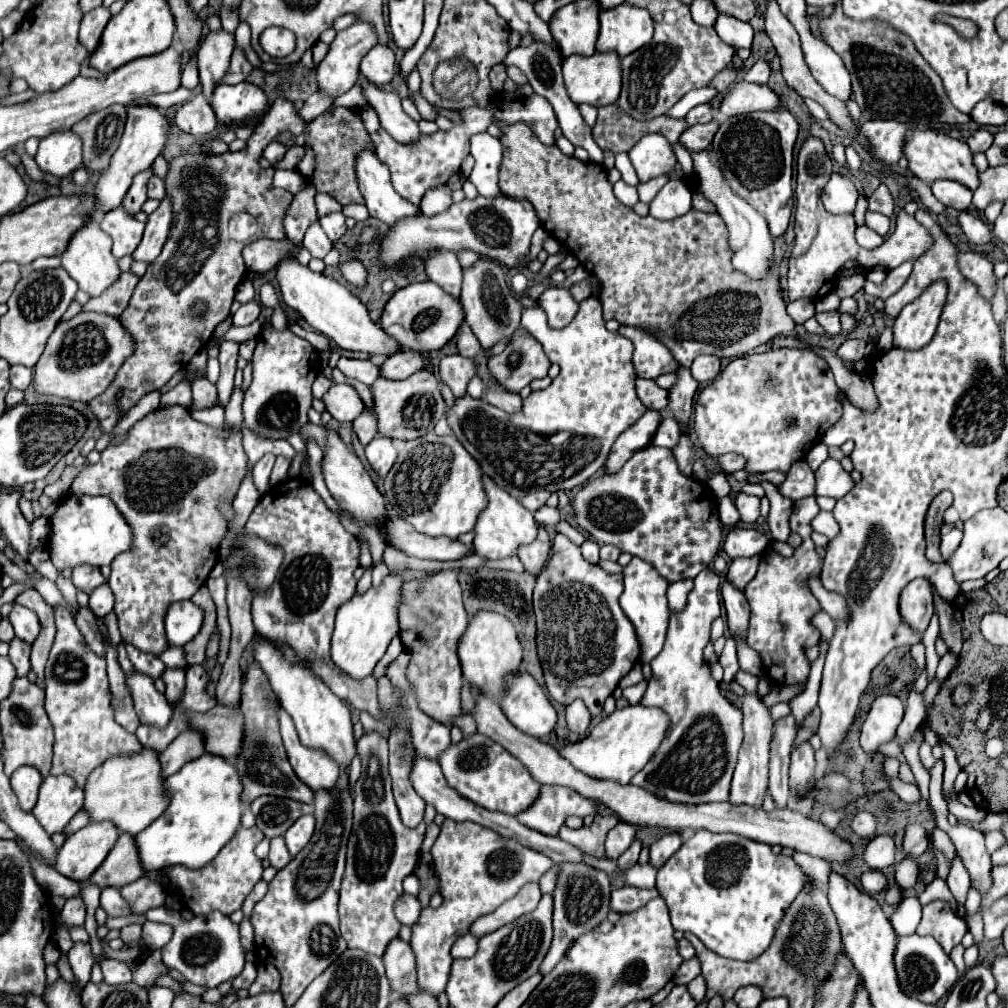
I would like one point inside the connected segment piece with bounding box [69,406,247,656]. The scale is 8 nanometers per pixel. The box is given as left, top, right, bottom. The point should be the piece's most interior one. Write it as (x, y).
(167, 478)

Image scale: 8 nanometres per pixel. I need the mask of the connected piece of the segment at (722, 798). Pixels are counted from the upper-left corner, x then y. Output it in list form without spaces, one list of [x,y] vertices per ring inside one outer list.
[[[705,568],[694,579],[687,606],[681,612],[671,612],[665,646],[661,650],[667,656],[659,654],[651,660],[653,678],[639,702],[641,706],[663,710],[669,716],[669,726],[657,752],[629,784],[679,804],[727,802],[737,752],[743,740],[741,710],[721,694],[719,684],[713,680],[711,668],[703,658],[703,648],[711,640],[711,624],[721,616],[719,584],[721,578],[711,568]]]

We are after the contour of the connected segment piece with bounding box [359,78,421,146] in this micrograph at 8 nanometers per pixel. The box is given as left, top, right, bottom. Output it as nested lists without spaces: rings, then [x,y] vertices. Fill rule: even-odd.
[[[359,78],[359,84],[363,86],[365,98],[369,102],[369,106],[377,112],[381,126],[399,142],[399,144],[413,144],[421,138],[419,126],[415,120],[411,120],[403,108],[401,108],[401,100],[395,92],[383,92],[379,88],[375,88],[369,80]]]

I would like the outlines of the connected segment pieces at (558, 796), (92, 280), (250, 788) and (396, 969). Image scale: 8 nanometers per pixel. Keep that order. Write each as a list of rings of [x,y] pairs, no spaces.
[[[543,784],[535,802],[517,814],[517,820],[533,830],[555,836],[563,826],[565,818],[575,816],[597,816],[601,812],[601,804],[593,798],[585,798],[573,788],[567,786],[547,786]]]
[[[95,218],[87,220],[85,226],[71,238],[65,254],[61,256],[63,260],[63,268],[67,268],[67,274],[79,284],[81,290],[85,290],[91,298],[101,296],[107,288],[111,288],[119,276],[119,264],[117,258],[111,254],[111,244],[109,244],[109,236],[105,236],[105,232],[101,232],[99,222]]]
[[[253,662],[247,670],[247,678],[243,682],[243,692],[241,692],[241,704],[245,714],[245,740],[243,740],[243,750],[237,758],[237,770],[243,780],[243,802],[251,804],[257,796],[271,794],[271,796],[293,798],[303,804],[313,804],[315,792],[307,784],[303,784],[293,772],[285,756],[285,748],[281,744],[277,716],[273,716],[273,706],[265,704],[265,696],[273,696],[273,692],[269,688],[267,676],[261,672],[257,662]]]
[[[401,938],[391,940],[385,950],[383,962],[387,978],[391,982],[391,990],[395,994],[407,996],[421,992],[417,988],[417,978],[415,978],[415,954],[407,942],[403,942]]]

